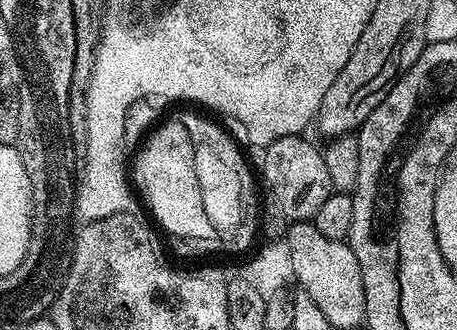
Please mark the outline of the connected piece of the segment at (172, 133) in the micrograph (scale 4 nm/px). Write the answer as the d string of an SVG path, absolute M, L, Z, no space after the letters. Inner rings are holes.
M171 118L166 124L163 123L158 123L136 149L131 160L132 183L149 203L158 226L163 231L170 232L170 237L208 242L207 240L217 236L217 232L203 208L191 135L178 118Z

